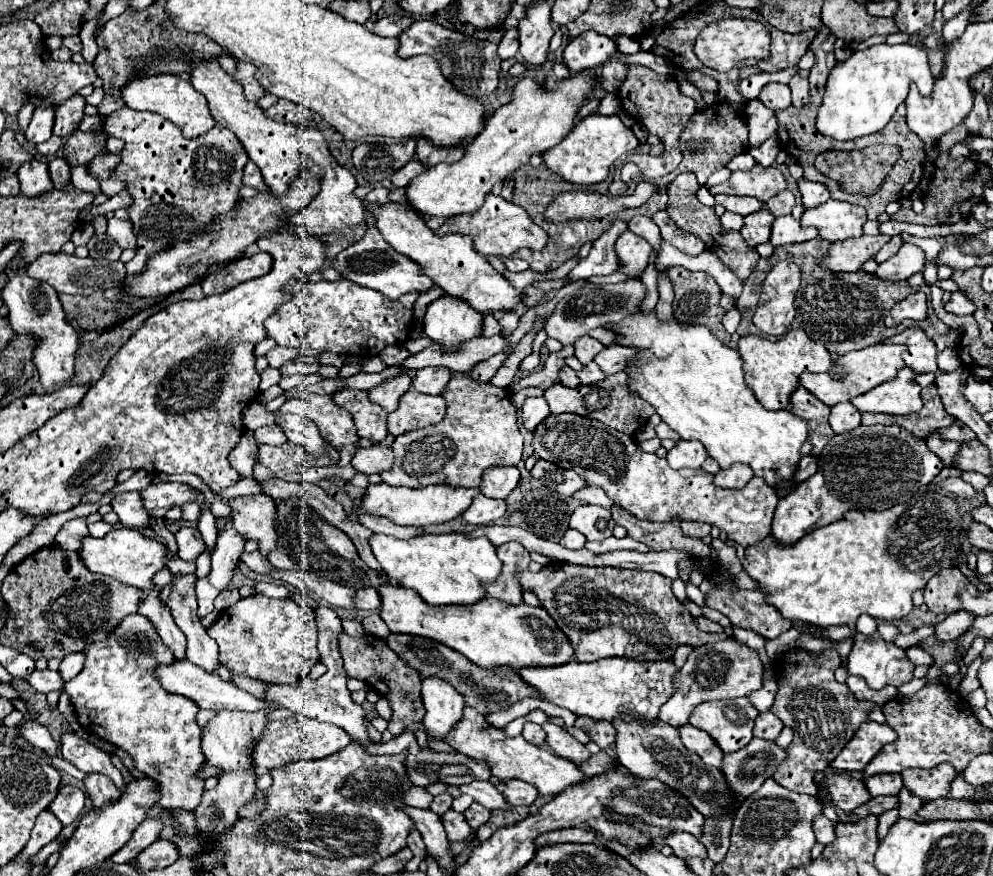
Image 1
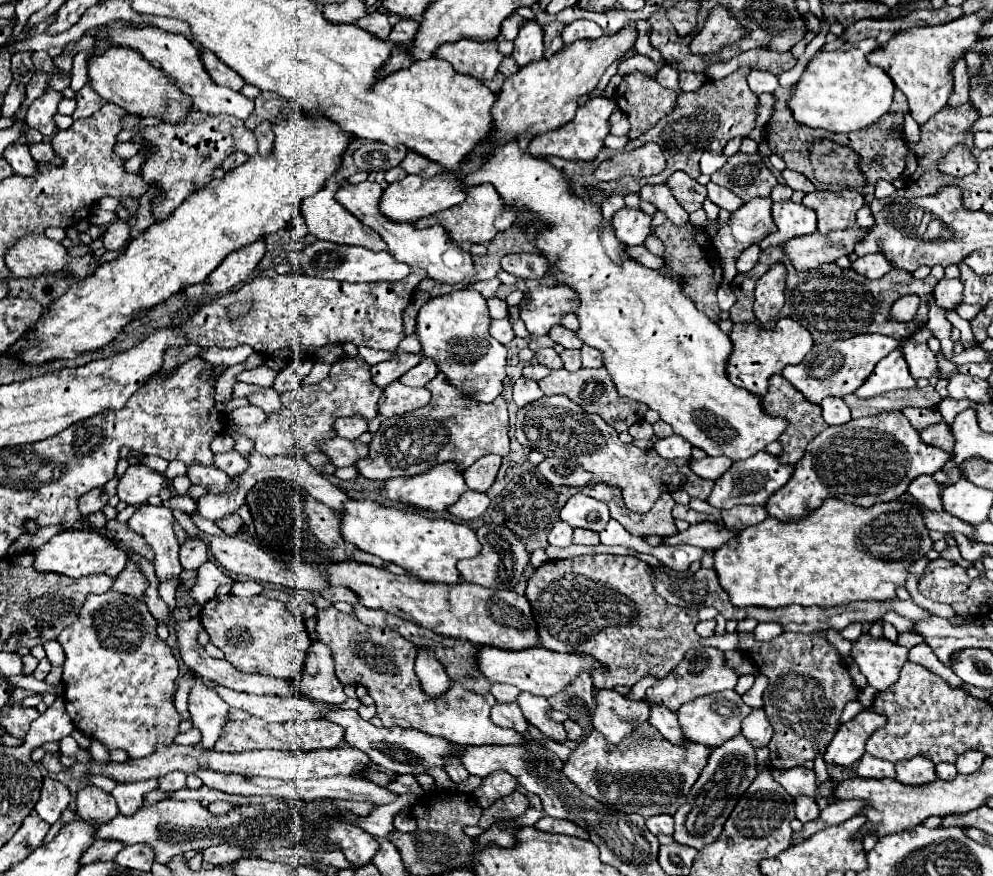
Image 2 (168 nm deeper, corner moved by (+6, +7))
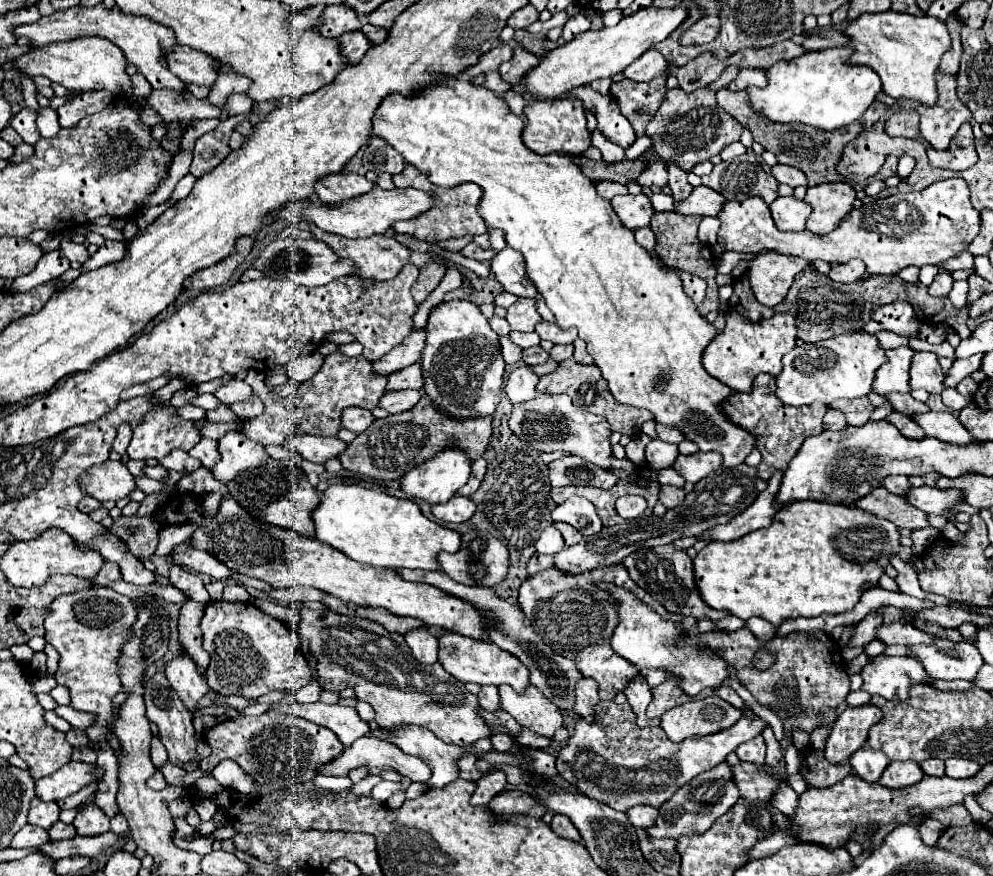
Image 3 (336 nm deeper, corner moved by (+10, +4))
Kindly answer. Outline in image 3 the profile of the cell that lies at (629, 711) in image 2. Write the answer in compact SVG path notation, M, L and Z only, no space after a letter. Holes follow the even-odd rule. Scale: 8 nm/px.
M581 678L581 682L577 684L577 690L575 690L575 704L573 704L575 714L579 714L587 722L591 722L593 720L593 708L597 702L599 702L597 682L593 678Z

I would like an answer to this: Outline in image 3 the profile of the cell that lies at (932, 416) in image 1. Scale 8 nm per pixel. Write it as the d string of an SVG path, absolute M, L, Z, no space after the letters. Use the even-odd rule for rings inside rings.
M867 396L865 398L857 398L857 400L837 400L837 402L831 402L829 406L835 408L835 410L841 410L845 414L849 426L867 424L867 420L871 416L871 410L873 410L873 406L869 404Z

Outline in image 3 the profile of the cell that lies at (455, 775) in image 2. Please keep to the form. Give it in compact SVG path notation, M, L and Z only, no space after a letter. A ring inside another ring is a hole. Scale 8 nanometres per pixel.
M405 724L405 726L397 726L397 728L385 728L385 730L391 734L387 738L387 742L395 744L405 754L413 754L413 756L423 758L431 766L433 776L427 782L431 788L443 788L449 782L457 780L455 762L463 754L491 750L489 738L483 738L481 742L475 742L469 748L461 748L461 746L441 742L435 734L429 734L429 730L421 730L419 726Z

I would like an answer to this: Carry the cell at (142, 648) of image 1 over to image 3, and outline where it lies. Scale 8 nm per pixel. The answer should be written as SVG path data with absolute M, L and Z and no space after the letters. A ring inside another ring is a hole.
M89 588L73 594L63 594L53 600L49 614L45 618L45 640L51 642L61 654L59 668L55 678L59 684L67 686L71 692L71 706L75 710L83 710L97 716L97 724L87 730L87 736L93 744L99 744L97 764L105 770L105 776L99 782L99 790L95 794L95 804L109 816L117 814L119 806L115 800L117 794L117 756L107 744L107 734L113 732L113 714L111 698L121 690L121 682L117 676L117 656L121 646L125 646L131 638L131 626L137 618L137 610L131 598L113 592L111 588Z

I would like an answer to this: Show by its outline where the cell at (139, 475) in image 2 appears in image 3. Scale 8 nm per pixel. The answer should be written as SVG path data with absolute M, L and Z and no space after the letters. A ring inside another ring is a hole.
M107 460L97 466L91 466L85 474L81 474L79 486L85 496L115 502L119 498L129 496L129 492L135 488L135 482L123 462Z

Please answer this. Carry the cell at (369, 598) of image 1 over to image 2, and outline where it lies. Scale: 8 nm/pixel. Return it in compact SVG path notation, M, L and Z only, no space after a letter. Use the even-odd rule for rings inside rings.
M329 587L329 589L323 593L323 597L325 597L327 601L331 601L331 603L335 603L335 601L345 601L345 603L351 603L351 605L359 603L357 595L353 595L353 591L349 591L347 587Z

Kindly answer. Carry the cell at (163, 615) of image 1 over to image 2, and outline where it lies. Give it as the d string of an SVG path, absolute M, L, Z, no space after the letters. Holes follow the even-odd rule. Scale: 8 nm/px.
M129 563L125 567L125 571L113 583L115 591L133 595L135 599L141 599L141 601L145 601L145 587L149 587L149 579L145 579L145 575L141 575L139 563Z

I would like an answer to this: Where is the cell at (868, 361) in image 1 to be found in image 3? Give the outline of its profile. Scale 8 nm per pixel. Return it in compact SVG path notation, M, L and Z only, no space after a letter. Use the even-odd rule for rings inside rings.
M867 332L839 334L811 344L797 344L793 352L783 358L783 370L777 376L775 396L789 406L803 406L815 400L831 404L839 398L853 400L867 396L871 392L875 372L885 364L885 358L885 350L879 348L877 338Z

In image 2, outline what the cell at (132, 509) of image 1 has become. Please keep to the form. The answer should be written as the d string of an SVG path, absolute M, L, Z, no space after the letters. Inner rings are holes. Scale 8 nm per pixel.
M143 503L131 515L127 525L139 533L155 551L153 567L159 581L173 581L177 591L183 587L179 575L183 571L179 563L179 541L173 533L173 513L167 507L153 507Z

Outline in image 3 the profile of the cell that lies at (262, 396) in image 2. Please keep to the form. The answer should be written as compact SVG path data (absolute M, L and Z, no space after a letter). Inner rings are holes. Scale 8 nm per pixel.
M229 380L227 384L219 386L213 394L217 396L219 402L231 406L233 402L247 400L247 398L253 394L253 390L251 390L251 386L249 386L247 382L241 382L241 380Z

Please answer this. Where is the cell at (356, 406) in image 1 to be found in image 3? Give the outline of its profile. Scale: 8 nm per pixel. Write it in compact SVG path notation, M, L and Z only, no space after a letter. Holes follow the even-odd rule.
M333 352L333 354L325 356L325 362L319 368L319 372L313 378L305 380L297 388L297 392L291 394L289 398L279 398L279 396L271 394L269 388L265 386L259 370L249 370L245 382L249 386L253 386L253 392L265 404L263 414L259 418L253 418L249 422L249 426L245 426L245 434L251 440L267 446L267 444L283 444L295 432L301 432L301 434L307 432L307 434L323 437L336 436L337 430L341 428L343 408L359 406L359 408L373 410L385 392L387 378L383 374L377 374L373 370L373 364L369 360L365 360L363 356L351 358L341 352Z

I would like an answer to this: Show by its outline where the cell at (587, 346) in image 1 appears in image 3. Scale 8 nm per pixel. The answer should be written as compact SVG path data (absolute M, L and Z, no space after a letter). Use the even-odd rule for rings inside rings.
M545 320L537 324L535 332L541 336L541 340L549 340L553 344L571 344L577 338L577 330L573 330L573 328L561 330L557 324L545 322Z

